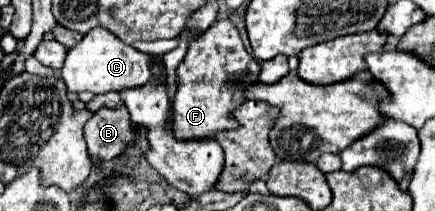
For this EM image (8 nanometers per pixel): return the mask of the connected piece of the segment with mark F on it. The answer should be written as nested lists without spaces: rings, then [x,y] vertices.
[[[229,19],[215,21],[203,35],[189,43],[189,51],[177,67],[177,93],[173,97],[173,133],[179,139],[213,137],[217,131],[235,129],[231,113],[239,107],[243,91],[257,81],[261,65],[247,53],[239,31]]]

